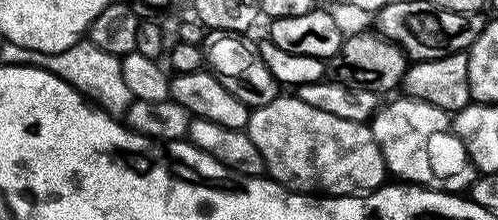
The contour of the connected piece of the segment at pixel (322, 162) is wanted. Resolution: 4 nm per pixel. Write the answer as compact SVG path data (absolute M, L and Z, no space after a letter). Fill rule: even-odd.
M282 94L267 105L252 108L247 130L251 141L255 143L255 149L263 157L268 178L282 187L302 193L324 193L326 196L336 197L363 195L377 190L386 182L383 153L369 123L343 121L343 117L334 117L331 113L323 113L323 109L314 109L312 105L304 104L297 99L296 94Z

